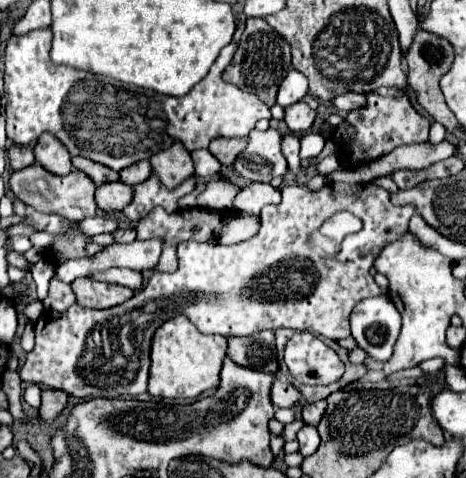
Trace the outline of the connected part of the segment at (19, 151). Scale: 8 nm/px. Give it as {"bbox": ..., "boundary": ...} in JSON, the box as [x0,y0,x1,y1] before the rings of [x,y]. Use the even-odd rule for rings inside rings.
{"bbox":[8,145,34,171],"boundary":[[[12,145],[8,149],[8,161],[10,161],[10,167],[14,171],[18,171],[22,167],[30,167],[34,163],[32,149],[30,147],[20,147],[20,145]]]}

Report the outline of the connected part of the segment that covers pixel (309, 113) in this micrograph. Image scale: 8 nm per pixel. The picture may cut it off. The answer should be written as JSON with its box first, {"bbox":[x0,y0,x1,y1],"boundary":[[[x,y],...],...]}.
{"bbox":[284,101,316,133],"boundary":[[[298,101],[284,109],[284,121],[292,133],[304,133],[312,127],[316,119],[316,111],[310,109],[304,101]]]}

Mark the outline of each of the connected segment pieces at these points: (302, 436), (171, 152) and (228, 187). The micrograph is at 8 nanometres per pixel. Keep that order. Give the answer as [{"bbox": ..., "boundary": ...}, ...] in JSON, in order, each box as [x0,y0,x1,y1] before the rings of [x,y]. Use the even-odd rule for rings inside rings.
[{"bbox":[298,425,320,457],"boundary":[[[306,425],[298,431],[298,443],[300,443],[300,453],[306,457],[310,453],[314,453],[320,445],[320,435],[316,431],[316,427],[312,425]]]},{"bbox":[150,143,194,189],"boundary":[[[174,143],[172,147],[164,149],[162,153],[156,153],[154,157],[150,157],[150,163],[152,163],[152,169],[158,175],[158,179],[168,189],[176,189],[176,185],[180,185],[182,181],[186,181],[188,177],[194,175],[192,157],[178,143]]]},{"bbox":[196,177,242,209],"boundary":[[[216,177],[206,183],[206,189],[196,197],[196,201],[202,205],[202,209],[232,209],[234,197],[240,191],[242,189],[236,183],[224,177]]]}]

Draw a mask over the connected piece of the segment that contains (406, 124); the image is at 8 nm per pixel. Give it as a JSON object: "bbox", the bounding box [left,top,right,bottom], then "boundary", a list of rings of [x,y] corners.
{"bbox":[340,87,430,169],"boundary":[[[380,87],[374,89],[372,93],[366,93],[366,107],[350,111],[346,115],[346,121],[352,125],[354,133],[350,137],[350,141],[340,145],[340,157],[346,169],[358,169],[368,165],[374,159],[380,159],[384,155],[388,155],[392,149],[400,147],[400,145],[408,145],[408,143],[422,143],[428,139],[428,129],[430,129],[430,121],[426,117],[422,117],[410,103],[408,95],[404,89],[396,89],[396,87]]]}

